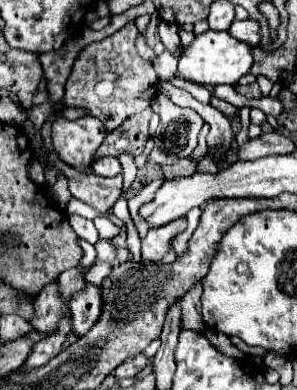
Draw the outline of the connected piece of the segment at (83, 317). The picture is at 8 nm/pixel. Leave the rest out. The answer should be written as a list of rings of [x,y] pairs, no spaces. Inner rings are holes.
[[[89,285],[87,291],[81,291],[71,299],[69,303],[71,309],[71,319],[73,319],[73,331],[77,337],[85,335],[93,325],[95,319],[99,319],[101,311],[101,297],[99,297],[99,287]]]

